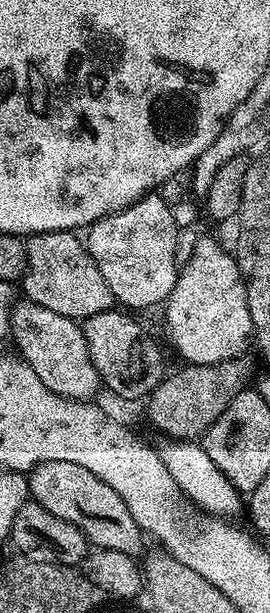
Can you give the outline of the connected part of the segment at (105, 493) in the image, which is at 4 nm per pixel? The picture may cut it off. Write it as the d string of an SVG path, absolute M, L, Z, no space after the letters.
M45 459L37 463L32 476L27 477L26 488L31 499L41 504L50 514L58 514L58 518L66 518L86 537L89 545L106 550L118 550L122 554L139 557L140 547L146 539L145 533L138 526L134 514L118 498L118 490L106 486L102 478L90 474L86 466L74 466L72 462L50 461Z

